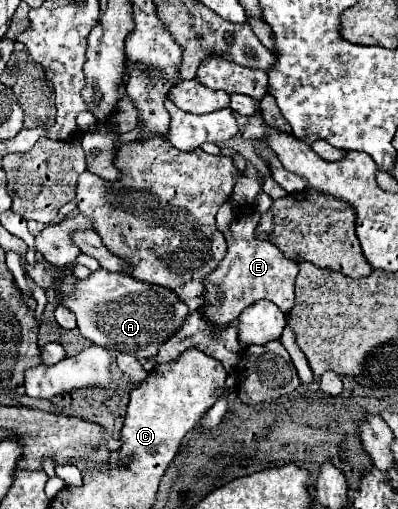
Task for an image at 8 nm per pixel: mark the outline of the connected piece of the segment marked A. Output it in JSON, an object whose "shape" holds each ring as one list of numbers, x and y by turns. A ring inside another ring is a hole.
{"shape":[[40,262,24,264,24,274,42,290,54,290,56,298,70,312,76,314,78,330,84,338,98,346,116,348,118,352,132,354,138,360,154,358,158,354,160,344,166,342,184,324,188,316,188,306,178,300,174,292,162,286,136,282,128,274,112,274,104,268,98,268,86,280,78,280,74,294,62,294,62,278,58,278,58,270,46,268]]}

